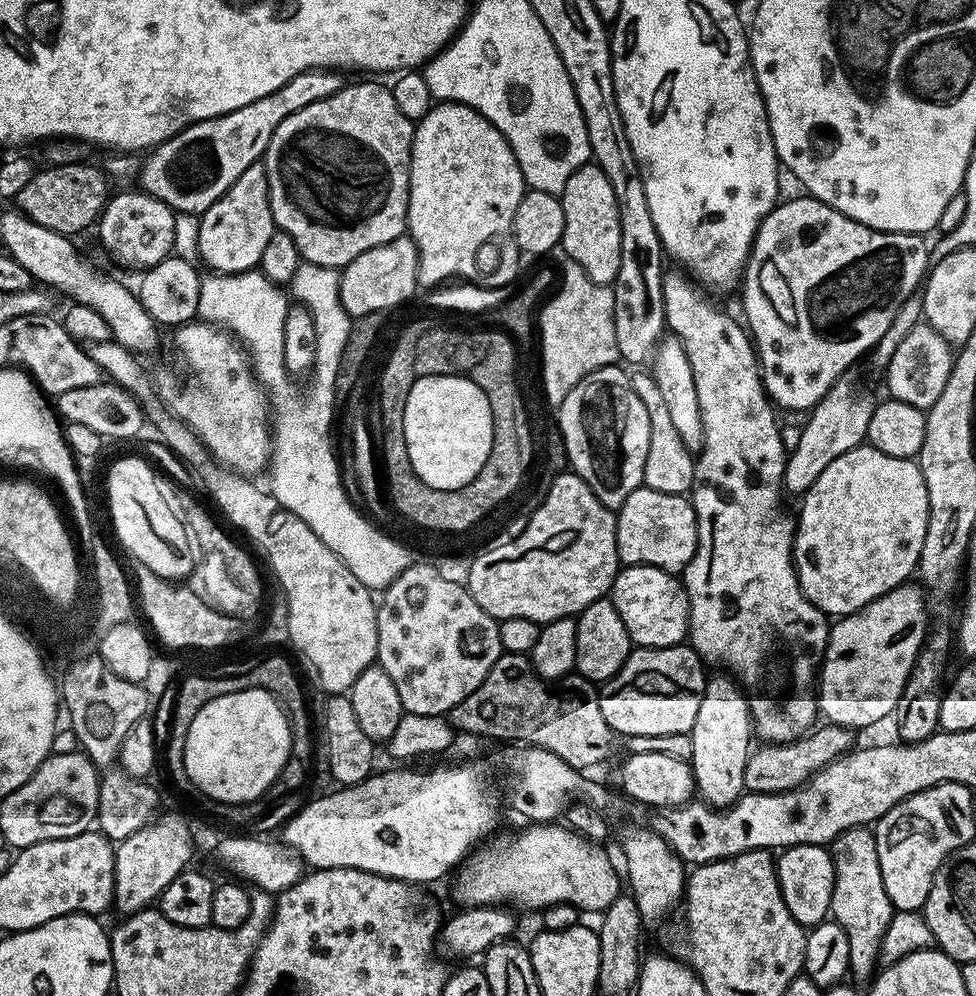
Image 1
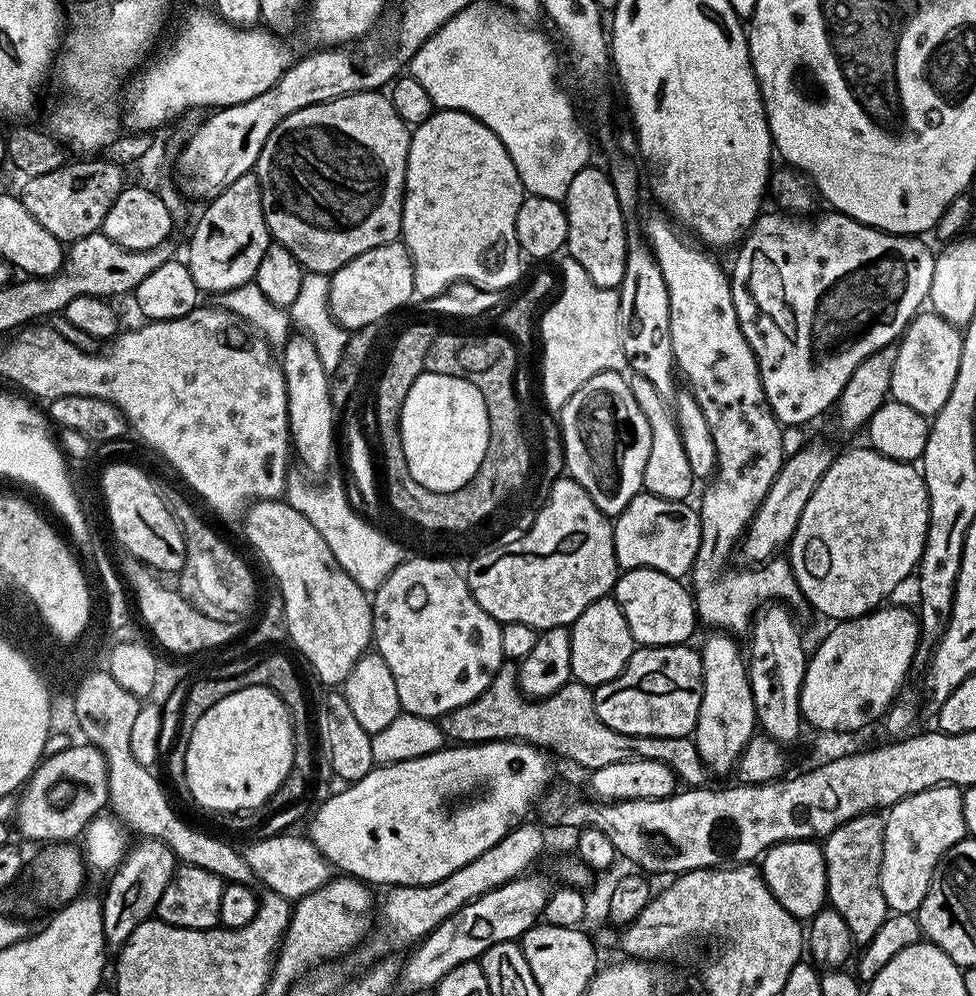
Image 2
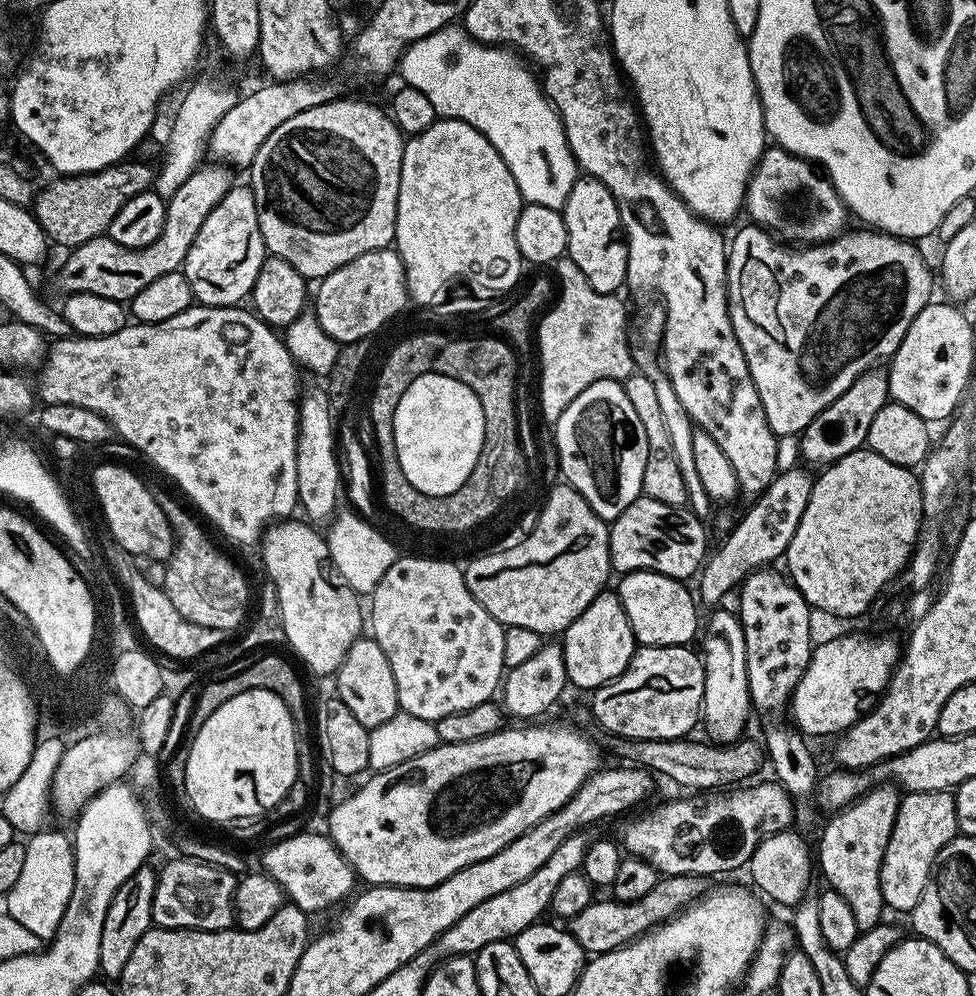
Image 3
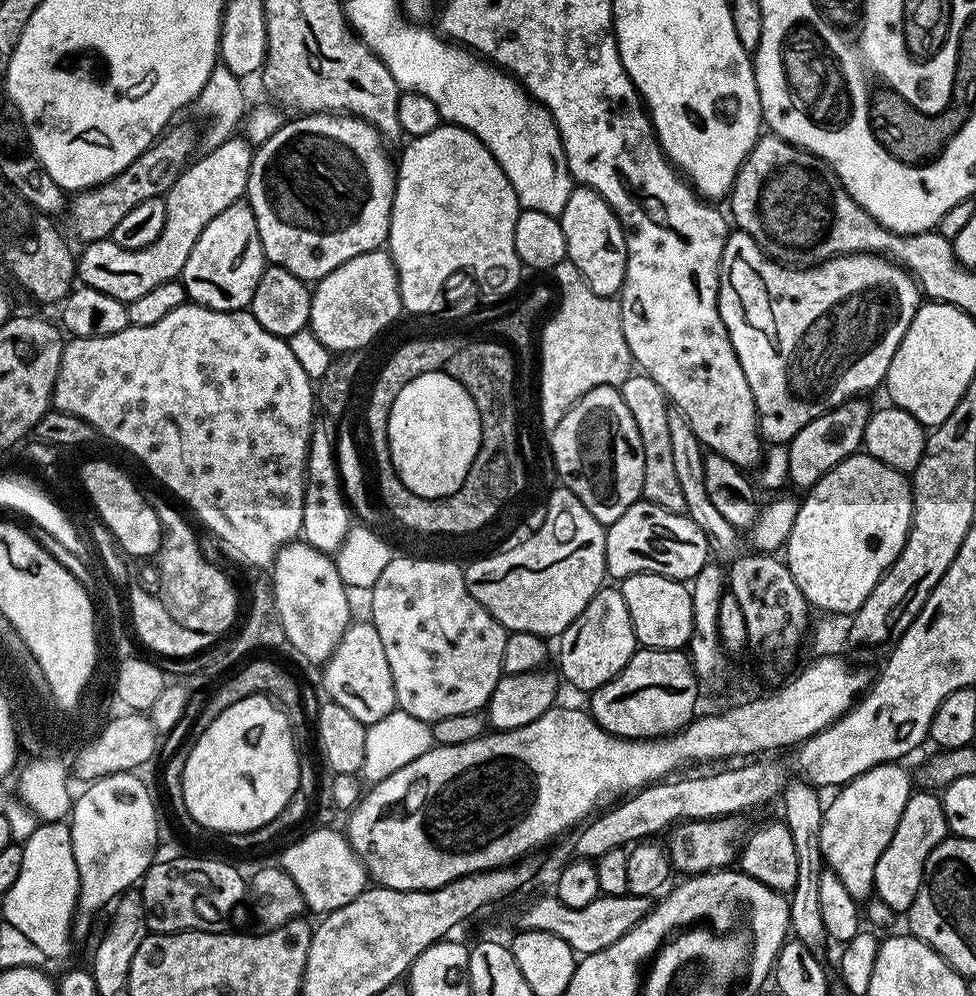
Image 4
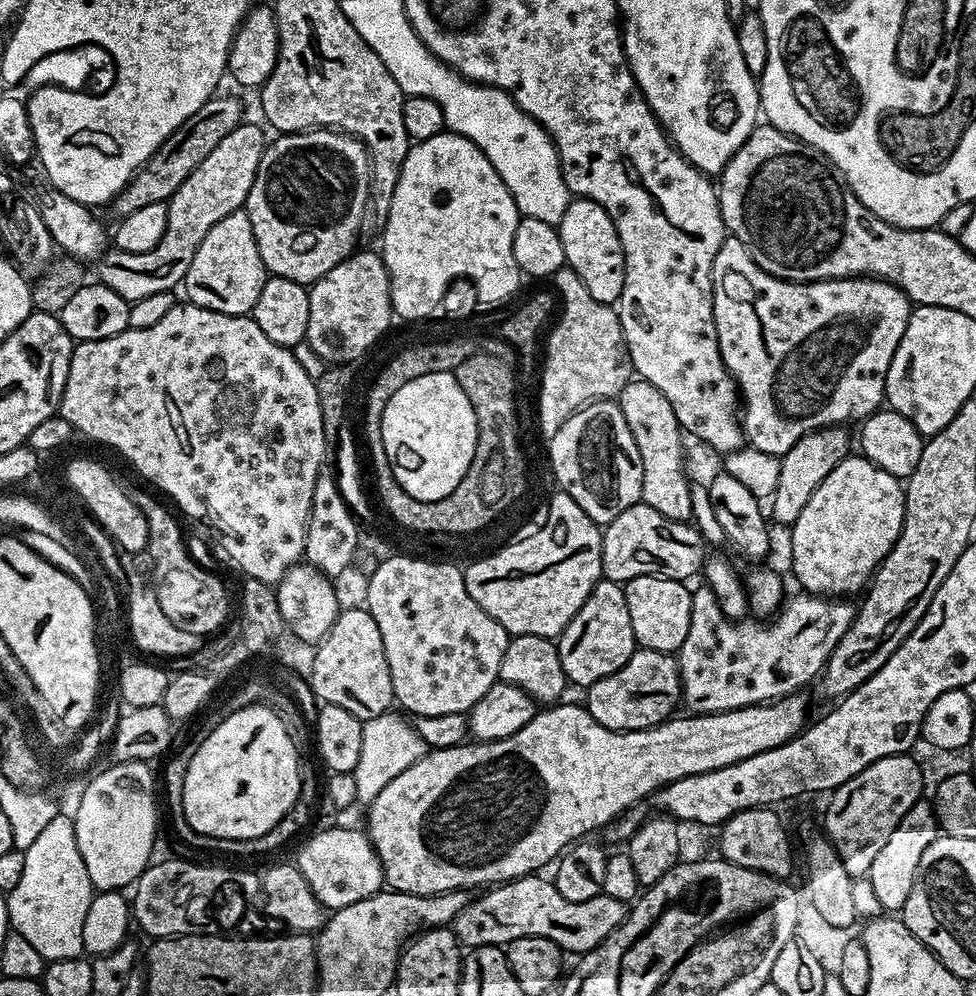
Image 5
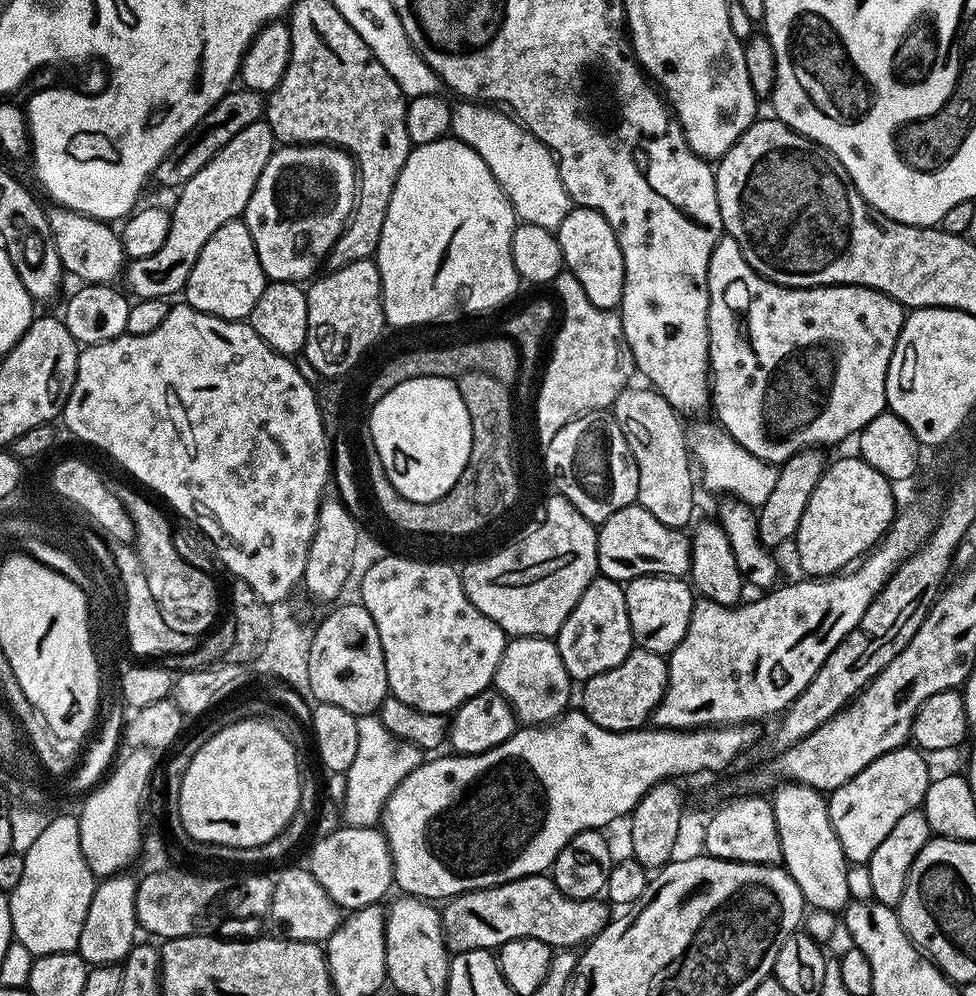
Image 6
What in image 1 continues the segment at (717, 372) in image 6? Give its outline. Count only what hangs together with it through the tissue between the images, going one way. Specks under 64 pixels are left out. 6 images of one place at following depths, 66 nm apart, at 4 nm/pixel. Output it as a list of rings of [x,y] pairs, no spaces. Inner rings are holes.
[[[799,194],[793,200],[788,200],[785,202],[777,203],[776,207],[773,208],[770,214],[766,214],[766,218],[760,223],[760,228],[756,232],[756,237],[752,239],[752,249],[748,255],[748,263],[744,265],[744,274],[742,277],[742,289],[744,288],[744,316],[742,315],[743,323],[746,325],[747,331],[750,333],[750,339],[755,347],[756,355],[760,362],[760,370],[762,373],[762,379],[764,381],[764,391],[768,393],[769,400],[772,401],[773,405],[777,409],[783,410],[783,408],[789,408],[792,412],[804,412],[807,413],[809,410],[815,408],[816,404],[825,396],[827,392],[835,386],[836,381],[841,379],[845,375],[844,372],[852,363],[855,362],[859,356],[862,358],[867,357],[872,351],[879,339],[882,338],[886,330],[891,326],[891,322],[894,321],[894,316],[898,312],[899,308],[912,294],[914,294],[923,285],[926,279],[926,273],[929,271],[930,265],[928,263],[928,250],[929,245],[924,244],[925,237],[923,235],[917,234],[915,232],[879,232],[877,228],[871,228],[866,226],[862,222],[858,222],[854,218],[850,218],[846,214],[842,214],[838,210],[834,210],[829,206],[829,204],[824,204],[820,200],[816,200],[813,196],[807,194]]]

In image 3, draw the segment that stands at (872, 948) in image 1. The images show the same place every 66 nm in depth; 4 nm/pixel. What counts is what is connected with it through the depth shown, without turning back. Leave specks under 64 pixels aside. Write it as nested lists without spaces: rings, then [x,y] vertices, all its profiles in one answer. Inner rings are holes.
[[[873,786],[859,796],[854,803],[840,809],[831,817],[820,836],[818,868],[828,879],[827,887],[842,894],[854,922],[861,932],[870,930],[885,919],[886,905],[882,898],[882,858],[886,854],[886,842],[890,842],[890,830],[894,830],[894,818],[898,814],[902,796],[895,787]]]

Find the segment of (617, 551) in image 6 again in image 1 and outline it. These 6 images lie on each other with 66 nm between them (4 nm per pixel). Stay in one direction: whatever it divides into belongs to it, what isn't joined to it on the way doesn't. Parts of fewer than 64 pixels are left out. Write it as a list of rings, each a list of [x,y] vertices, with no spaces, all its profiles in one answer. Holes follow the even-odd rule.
[[[643,486],[636,488],[616,512],[616,545],[621,565],[645,564],[673,574],[683,573],[696,549],[696,515],[691,499]]]

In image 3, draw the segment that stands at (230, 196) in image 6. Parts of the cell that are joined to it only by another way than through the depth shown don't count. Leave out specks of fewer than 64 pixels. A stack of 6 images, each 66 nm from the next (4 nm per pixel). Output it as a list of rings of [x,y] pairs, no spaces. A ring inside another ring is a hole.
[[[219,162],[200,166],[186,178],[169,200],[166,201],[164,210],[164,225],[162,234],[150,242],[150,246],[141,248],[127,248],[114,242],[111,236],[94,237],[90,242],[80,244],[67,253],[64,265],[56,272],[52,280],[52,288],[60,295],[67,298],[74,294],[98,294],[102,298],[114,298],[121,302],[131,302],[138,290],[150,286],[162,274],[179,272],[184,267],[186,254],[190,254],[190,246],[194,238],[198,238],[198,230],[202,230],[202,222],[206,222],[206,214],[222,202],[222,198],[231,190],[234,177],[233,169]]]

